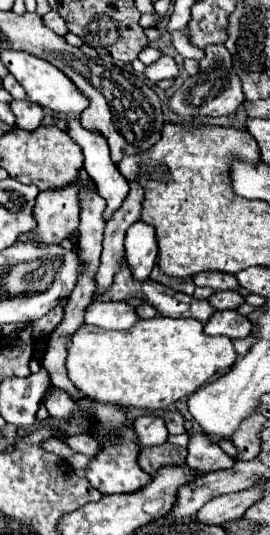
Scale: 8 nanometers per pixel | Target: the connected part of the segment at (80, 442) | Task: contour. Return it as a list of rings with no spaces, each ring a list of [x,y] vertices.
[[[85,433],[65,437],[63,443],[65,443],[69,449],[73,449],[75,453],[83,453],[83,455],[87,455],[87,457],[93,457],[95,451],[99,449],[99,443],[97,443],[95,439],[91,439],[91,437],[87,437]]]

